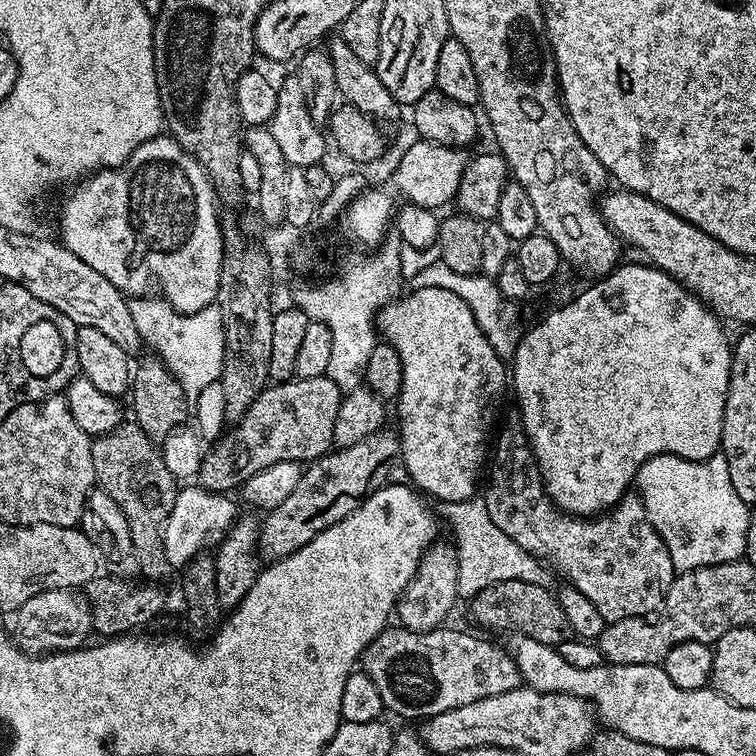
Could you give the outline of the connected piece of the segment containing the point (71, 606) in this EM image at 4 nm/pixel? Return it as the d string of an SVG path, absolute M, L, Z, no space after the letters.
M51 588L34 594L34 598L19 604L3 619L2 626L8 635L29 654L81 647L89 639L87 636L94 632L93 606L88 596L71 588Z

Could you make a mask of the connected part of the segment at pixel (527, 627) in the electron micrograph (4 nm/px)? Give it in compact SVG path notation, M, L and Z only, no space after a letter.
M494 581L469 599L466 606L473 622L480 628L489 628L492 632L513 632L516 638L559 646L570 639L573 630L566 618L566 610L552 594L549 589L529 582Z

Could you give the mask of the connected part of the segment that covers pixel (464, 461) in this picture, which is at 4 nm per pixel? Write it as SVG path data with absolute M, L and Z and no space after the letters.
M424 287L410 291L409 296L402 297L397 304L392 304L384 313L379 313L378 324L380 320L384 327L383 339L392 344L401 358L398 435L400 456L408 471L407 479L429 497L437 496L442 502L458 503L459 500L477 495L476 475L479 472L481 475L482 465L486 460L484 439L487 436L489 439L490 436L488 415L491 414L492 403L503 390L504 384L506 388L506 364L505 361L504 364L500 361L501 353L493 348L493 341L484 335L466 302L451 287L442 287Z

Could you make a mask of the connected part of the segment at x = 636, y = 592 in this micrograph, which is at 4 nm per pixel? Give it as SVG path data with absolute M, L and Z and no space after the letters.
M511 411L501 418L500 429L497 432L495 429L496 445L493 448L491 445L490 463L486 468L488 485L482 488L486 510L494 526L502 530L507 538L513 539L522 551L547 565L553 573L564 575L567 583L587 598L608 624L657 611L671 586L674 569L670 550L666 550L662 538L650 522L643 500L635 491L629 490L618 503L591 518L560 508L545 489L544 478L536 464L536 455L532 452L532 443L528 441L519 411Z

